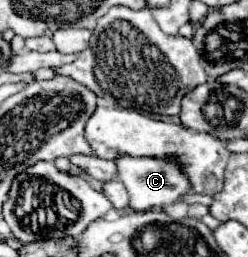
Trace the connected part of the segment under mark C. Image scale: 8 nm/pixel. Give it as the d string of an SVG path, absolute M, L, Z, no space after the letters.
M118 157L118 179L126 185L130 195L130 207L136 211L148 211L154 207L172 205L180 195L190 193L186 175L172 161L154 161L148 157Z

